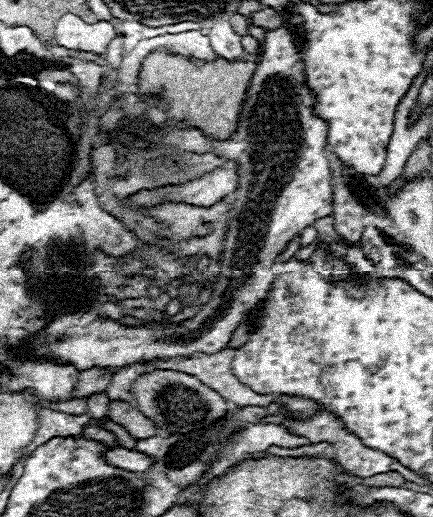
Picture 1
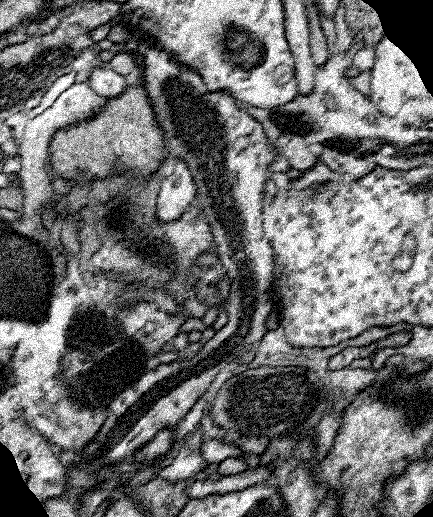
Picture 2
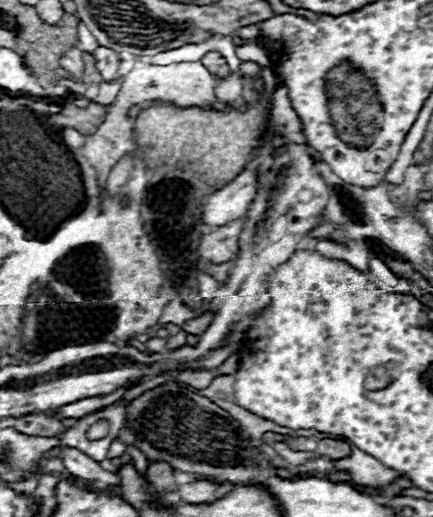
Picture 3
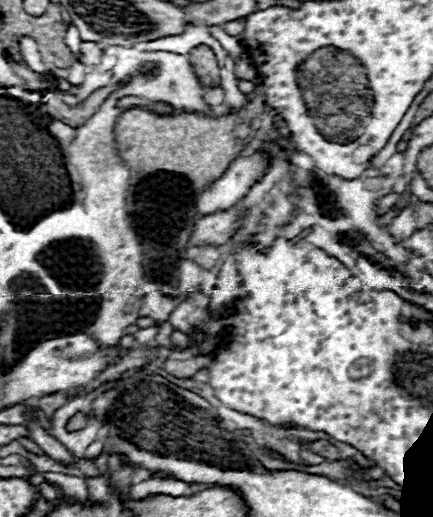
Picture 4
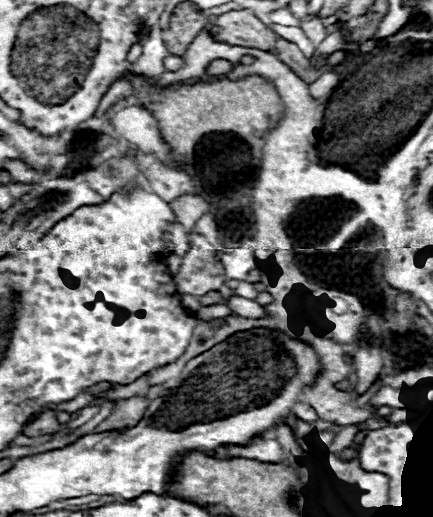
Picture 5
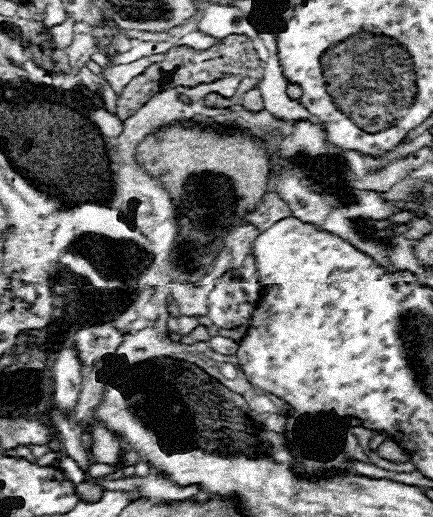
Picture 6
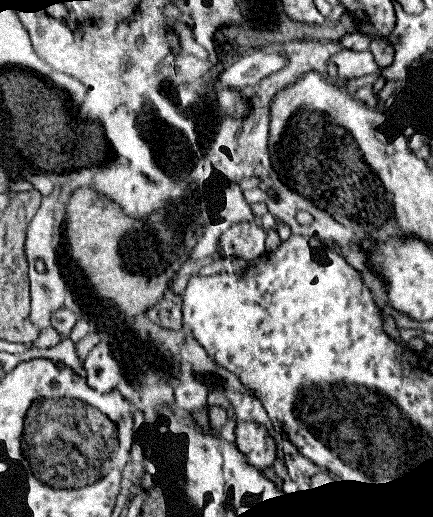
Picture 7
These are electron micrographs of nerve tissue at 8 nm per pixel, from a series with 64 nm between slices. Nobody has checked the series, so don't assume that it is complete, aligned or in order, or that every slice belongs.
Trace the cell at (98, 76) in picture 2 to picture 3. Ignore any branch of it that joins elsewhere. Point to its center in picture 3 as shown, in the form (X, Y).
(229, 91)

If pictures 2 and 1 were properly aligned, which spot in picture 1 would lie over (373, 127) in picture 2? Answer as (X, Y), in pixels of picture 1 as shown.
(420, 240)

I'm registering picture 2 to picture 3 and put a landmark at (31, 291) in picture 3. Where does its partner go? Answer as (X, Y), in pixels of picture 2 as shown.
(59, 368)

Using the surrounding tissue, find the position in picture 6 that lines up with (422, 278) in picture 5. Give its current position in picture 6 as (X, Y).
(7, 317)

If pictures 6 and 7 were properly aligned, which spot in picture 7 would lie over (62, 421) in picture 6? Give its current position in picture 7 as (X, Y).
(306, 45)

